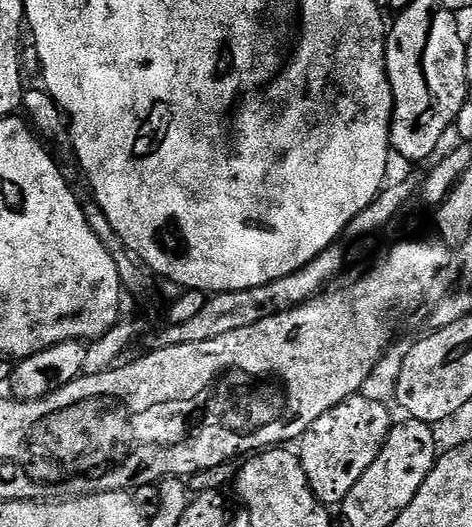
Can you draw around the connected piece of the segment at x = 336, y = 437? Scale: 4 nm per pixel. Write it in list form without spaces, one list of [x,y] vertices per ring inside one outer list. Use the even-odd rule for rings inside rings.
[[[366,394],[347,398],[339,406],[327,410],[323,418],[315,418],[309,431],[299,441],[301,465],[307,474],[311,490],[326,506],[339,506],[351,494],[351,486],[367,474],[367,468],[385,445],[393,429],[395,417],[381,400],[372,400]]]

